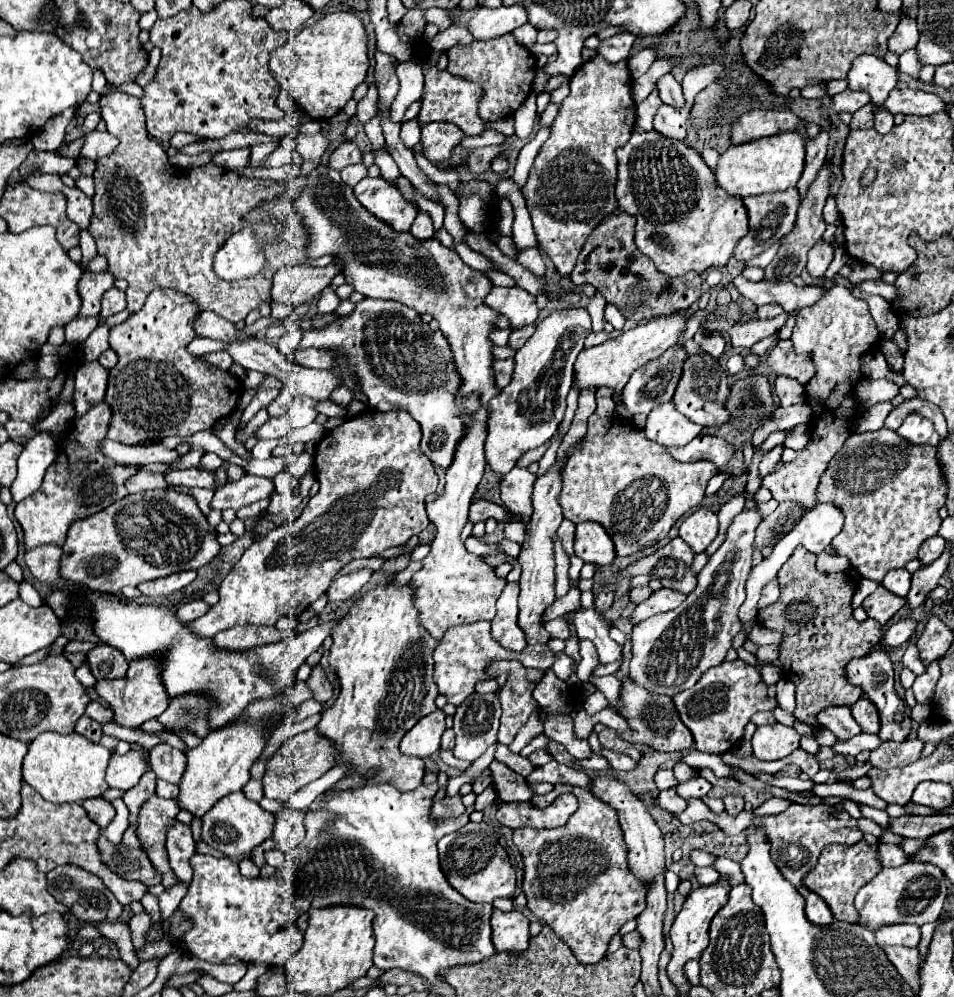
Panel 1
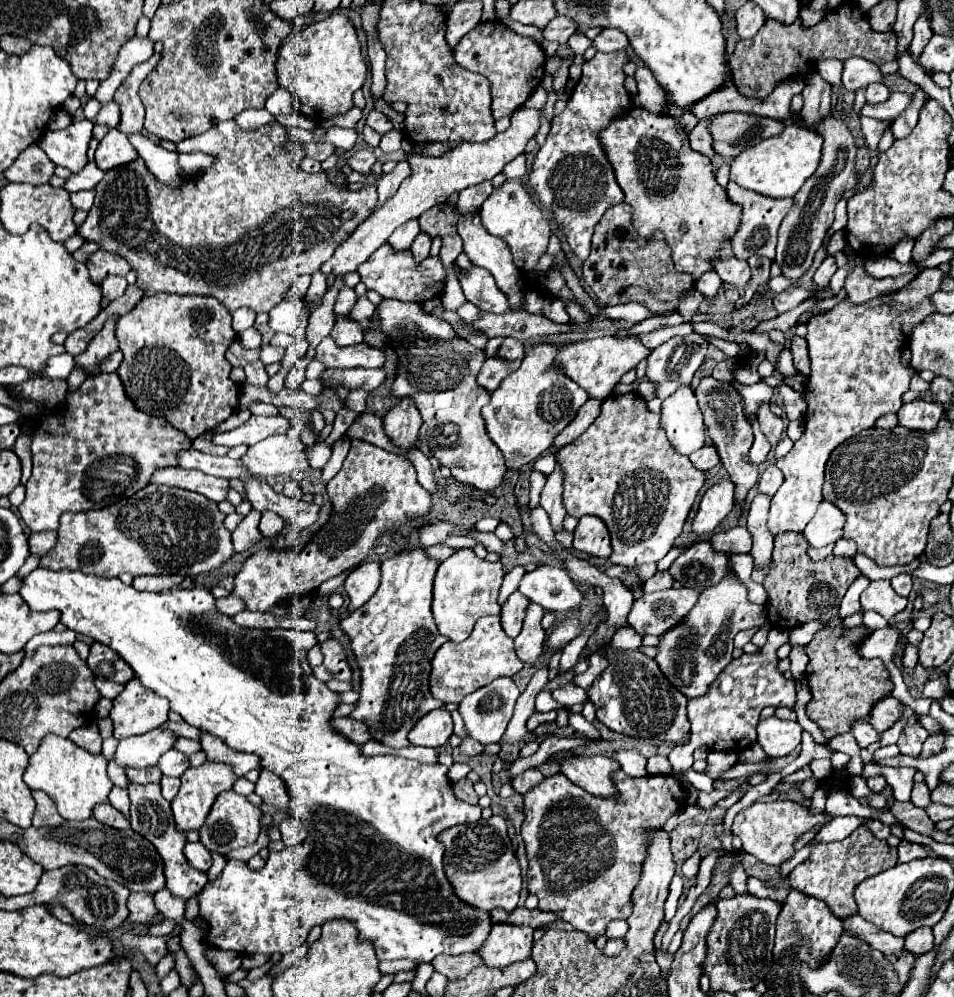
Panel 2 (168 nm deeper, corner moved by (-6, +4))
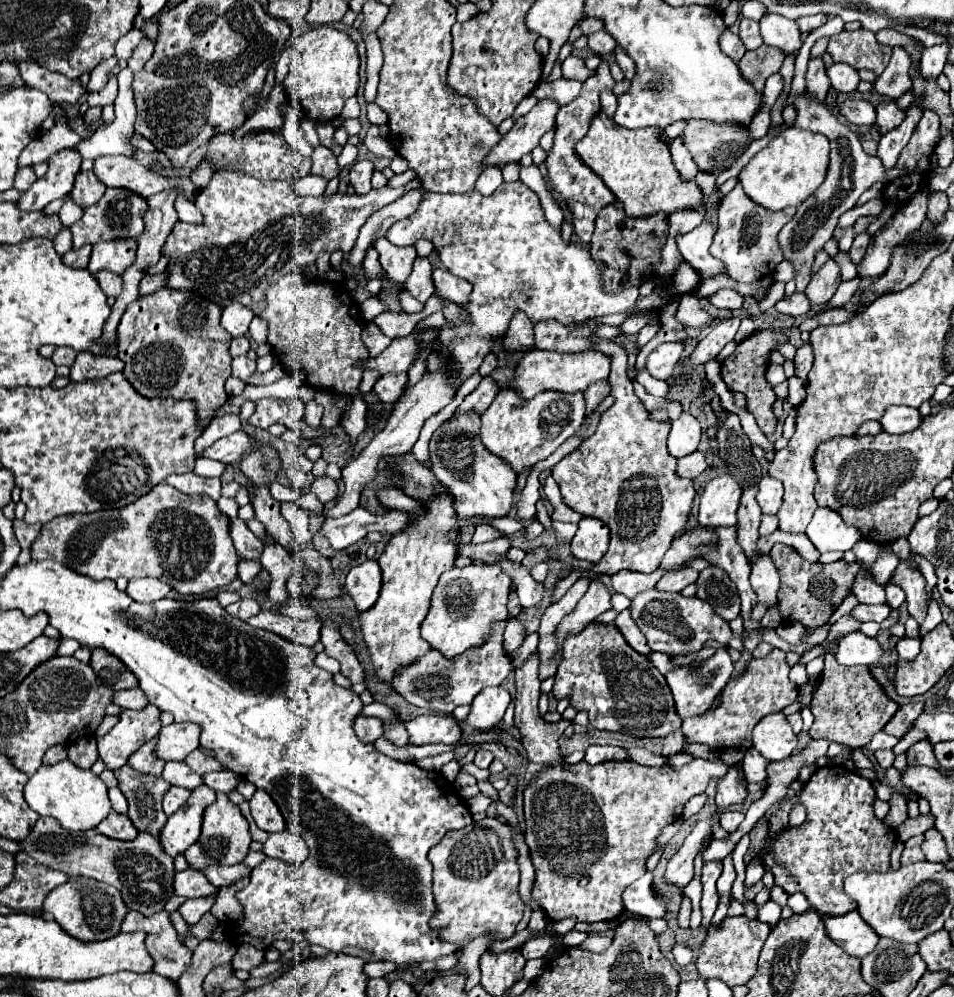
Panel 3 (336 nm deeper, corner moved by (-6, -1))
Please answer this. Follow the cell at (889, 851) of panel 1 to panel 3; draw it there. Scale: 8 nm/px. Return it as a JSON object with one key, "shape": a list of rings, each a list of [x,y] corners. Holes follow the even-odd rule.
{"shape":[[[920,846],[904,848],[904,852],[902,852],[902,866],[912,864],[912,862],[920,862],[920,860],[924,860],[924,852],[922,852]]]}

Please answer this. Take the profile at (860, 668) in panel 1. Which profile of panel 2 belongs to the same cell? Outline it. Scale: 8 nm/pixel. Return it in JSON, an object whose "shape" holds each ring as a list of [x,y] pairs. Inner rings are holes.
{"shape":[[[902,705],[902,715],[906,717],[906,725],[904,725],[900,739],[898,739],[900,753],[910,755],[910,757],[918,757],[918,753],[922,751],[922,743],[930,733],[926,729],[922,729],[922,725],[918,723],[918,715],[908,705]]]}

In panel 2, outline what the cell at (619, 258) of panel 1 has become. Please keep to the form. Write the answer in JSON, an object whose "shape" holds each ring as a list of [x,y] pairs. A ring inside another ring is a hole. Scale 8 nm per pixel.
{"shape":[[[626,203],[610,207],[598,221],[590,257],[582,265],[582,279],[602,305],[640,303],[652,313],[676,311],[682,297],[698,291],[690,273],[678,273],[670,259],[670,247],[662,237],[642,241],[632,225],[632,209]]]}

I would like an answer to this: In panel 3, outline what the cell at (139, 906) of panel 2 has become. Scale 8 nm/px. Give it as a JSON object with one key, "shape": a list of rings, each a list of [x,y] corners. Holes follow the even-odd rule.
{"shape":[[[128,912],[122,922],[122,932],[142,930],[148,934],[146,946],[150,956],[154,958],[154,972],[178,980],[192,964],[192,952],[178,940],[178,934],[168,918],[168,912],[158,912],[150,918],[142,918],[142,914]]]}

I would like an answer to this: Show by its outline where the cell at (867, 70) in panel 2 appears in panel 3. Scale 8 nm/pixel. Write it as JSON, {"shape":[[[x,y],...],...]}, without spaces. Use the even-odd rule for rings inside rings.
{"shape":[[[834,62],[832,66],[826,68],[826,74],[832,82],[832,86],[838,90],[838,92],[854,92],[858,82],[860,82],[860,76],[858,72],[852,68],[852,66],[846,66],[846,64],[838,64]]]}

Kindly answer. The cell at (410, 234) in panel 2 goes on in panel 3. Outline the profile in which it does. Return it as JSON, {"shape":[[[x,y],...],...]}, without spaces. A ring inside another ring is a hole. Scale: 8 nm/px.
{"shape":[[[380,238],[374,242],[374,248],[378,250],[380,264],[382,264],[384,272],[390,276],[390,280],[396,282],[398,286],[404,286],[406,278],[412,272],[412,262],[416,258],[414,246],[398,248],[398,246],[390,244],[386,238]]]}

